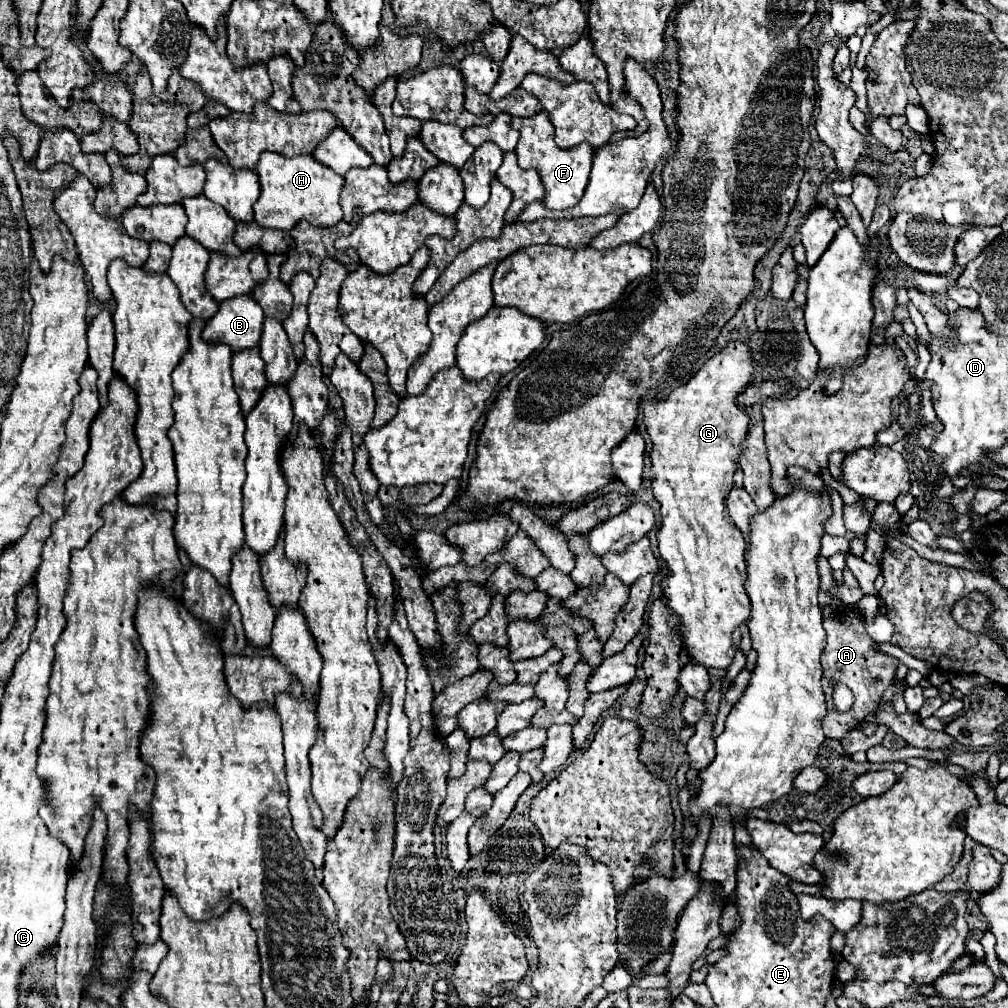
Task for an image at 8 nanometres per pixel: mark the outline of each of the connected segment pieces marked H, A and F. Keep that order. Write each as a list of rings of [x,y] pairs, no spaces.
[[[263,152],[255,172],[261,184],[261,196],[253,206],[255,222],[259,226],[289,232],[301,220],[323,228],[335,226],[343,220],[343,210],[339,206],[343,178],[335,176],[331,168],[323,168],[317,160],[311,160],[311,156],[285,158],[275,152]]]
[[[847,612],[837,614],[837,618],[825,620],[823,628],[827,632],[827,644],[825,644],[825,650],[821,654],[823,692],[825,692],[825,696],[831,694],[831,684],[841,682],[841,684],[847,684],[855,694],[855,704],[853,704],[851,712],[847,712],[847,714],[837,714],[831,708],[831,702],[827,702],[827,716],[823,718],[823,734],[825,734],[825,738],[843,740],[843,736],[849,730],[857,728],[861,724],[861,720],[865,720],[865,716],[875,712],[875,706],[881,700],[883,692],[891,686],[891,680],[895,676],[899,660],[889,656],[889,654],[877,652],[873,648],[875,642],[865,632],[863,618],[859,618],[855,614],[847,614]]]
[[[537,112],[535,118],[527,120],[513,120],[511,126],[521,134],[519,144],[515,148],[515,154],[519,158],[521,168],[535,168],[541,176],[541,182],[545,186],[545,196],[543,204],[549,210],[567,210],[573,208],[589,182],[589,172],[591,172],[591,160],[593,160],[593,150],[587,148],[585,144],[579,144],[575,148],[569,148],[563,152],[561,148],[555,148],[555,128],[551,128],[551,120],[547,120],[547,112]]]

